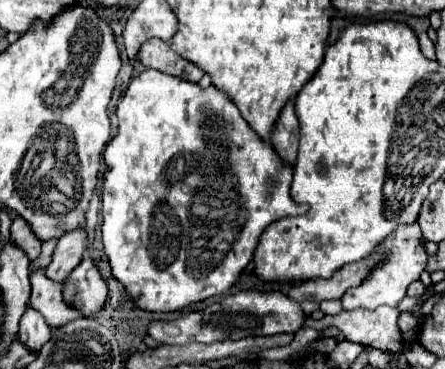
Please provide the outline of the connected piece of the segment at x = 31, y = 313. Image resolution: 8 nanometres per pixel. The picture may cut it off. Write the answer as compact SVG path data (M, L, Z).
M26 307L24 317L20 319L20 331L18 331L18 341L28 349L38 353L42 345L52 337L52 331L48 323L44 323L44 317L36 313L36 309Z

